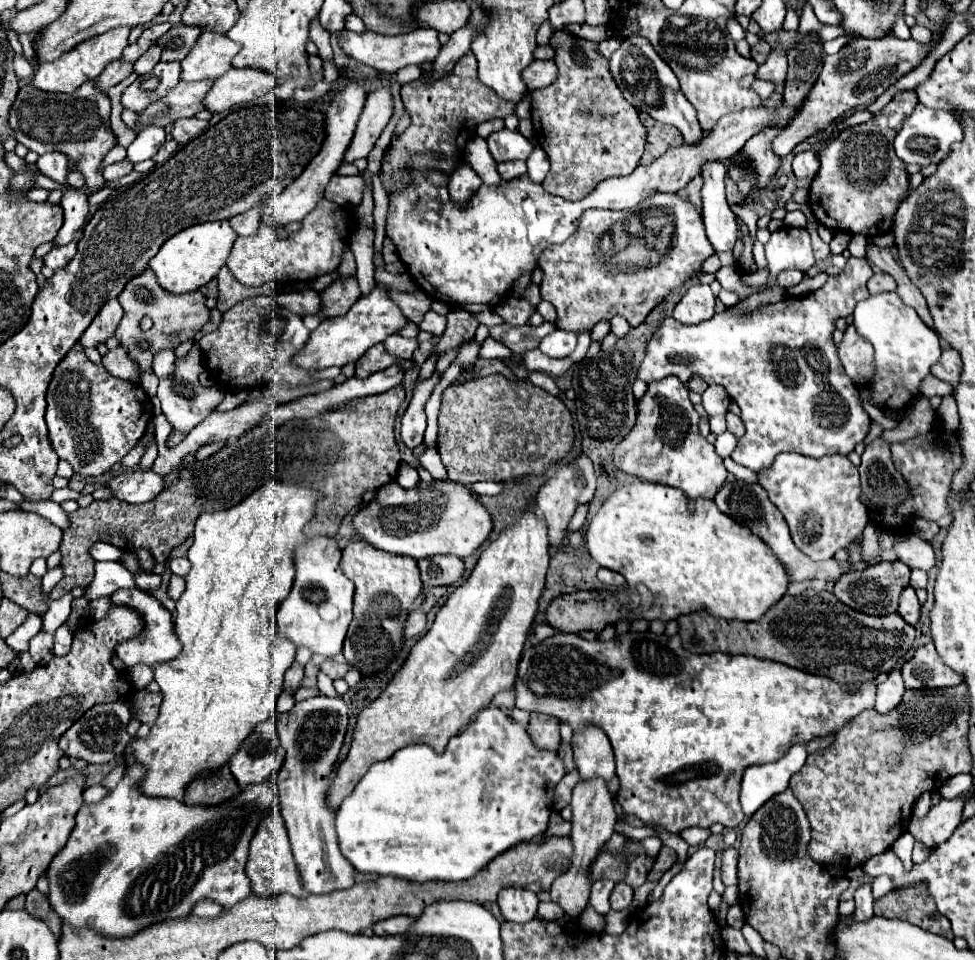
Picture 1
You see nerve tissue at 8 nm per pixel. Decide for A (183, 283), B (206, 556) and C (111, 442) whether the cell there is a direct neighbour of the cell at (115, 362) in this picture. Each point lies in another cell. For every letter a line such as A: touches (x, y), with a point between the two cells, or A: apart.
A: apart
B: apart
C: touches (117, 376)

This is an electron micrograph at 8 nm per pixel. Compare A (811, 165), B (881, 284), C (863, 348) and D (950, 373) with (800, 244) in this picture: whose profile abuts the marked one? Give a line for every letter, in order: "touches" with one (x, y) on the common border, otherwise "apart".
A: apart
B: apart
C: apart
D: apart

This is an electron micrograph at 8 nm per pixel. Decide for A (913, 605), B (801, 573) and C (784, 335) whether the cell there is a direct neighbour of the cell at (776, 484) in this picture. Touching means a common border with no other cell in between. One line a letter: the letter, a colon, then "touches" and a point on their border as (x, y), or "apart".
A: apart
B: touches (788, 527)
C: touches (802, 454)

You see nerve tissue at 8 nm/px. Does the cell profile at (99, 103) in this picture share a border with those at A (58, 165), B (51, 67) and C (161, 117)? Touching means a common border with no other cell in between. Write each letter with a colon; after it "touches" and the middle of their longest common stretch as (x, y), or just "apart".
A: touches (60, 153)
B: touches (59, 92)
C: apart

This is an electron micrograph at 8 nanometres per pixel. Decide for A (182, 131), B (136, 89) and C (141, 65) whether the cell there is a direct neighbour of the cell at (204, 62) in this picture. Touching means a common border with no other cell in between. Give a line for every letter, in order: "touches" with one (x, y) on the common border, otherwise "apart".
A: apart
B: touches (180, 71)
C: apart

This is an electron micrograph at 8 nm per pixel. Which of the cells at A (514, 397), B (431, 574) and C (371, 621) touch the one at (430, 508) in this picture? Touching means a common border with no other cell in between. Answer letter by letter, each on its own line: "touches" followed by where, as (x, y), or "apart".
A: touches (458, 483)
B: touches (441, 554)
C: touches (384, 550)

